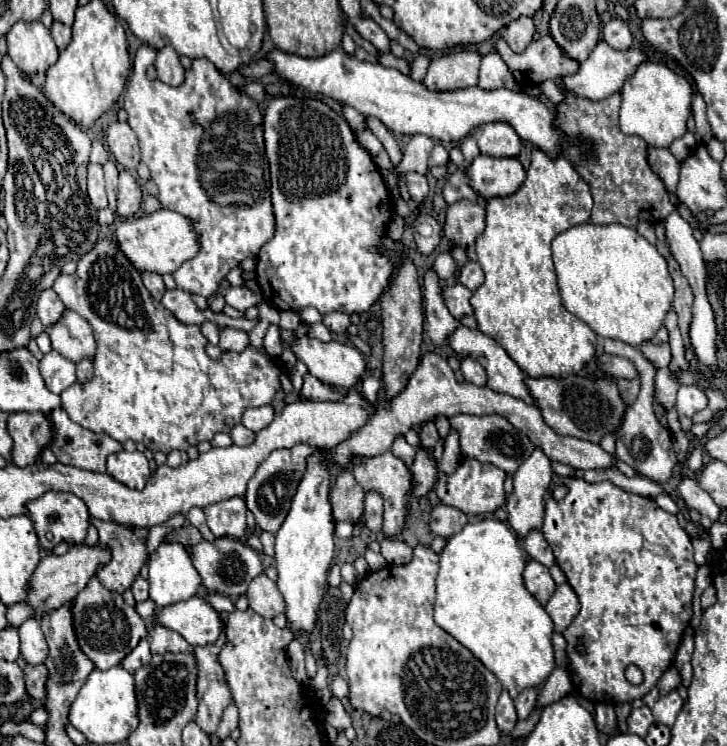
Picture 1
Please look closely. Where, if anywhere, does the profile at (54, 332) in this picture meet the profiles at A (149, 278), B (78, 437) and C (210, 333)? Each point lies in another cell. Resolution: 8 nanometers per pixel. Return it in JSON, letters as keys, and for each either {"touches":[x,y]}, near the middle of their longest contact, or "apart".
{"A":"apart","B":"apart","C":"apart"}

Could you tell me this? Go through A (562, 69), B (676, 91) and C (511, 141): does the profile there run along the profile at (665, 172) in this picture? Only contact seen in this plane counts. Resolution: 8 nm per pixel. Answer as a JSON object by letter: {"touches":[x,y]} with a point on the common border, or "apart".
{"A":"apart","B":{"touches":[658,147]},"C":"apart"}

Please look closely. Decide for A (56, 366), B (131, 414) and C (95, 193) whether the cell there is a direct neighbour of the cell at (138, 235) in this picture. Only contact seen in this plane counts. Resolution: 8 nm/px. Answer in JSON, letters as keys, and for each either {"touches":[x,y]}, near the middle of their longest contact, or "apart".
{"A":"apart","B":{"touches":[124,256]},"C":"apart"}

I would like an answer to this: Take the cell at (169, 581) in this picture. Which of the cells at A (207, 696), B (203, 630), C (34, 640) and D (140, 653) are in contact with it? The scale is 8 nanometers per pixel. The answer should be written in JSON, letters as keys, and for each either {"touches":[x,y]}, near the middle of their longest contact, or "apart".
{"A":"apart","B":{"touches":[178,601]},"C":"apart","D":"apart"}

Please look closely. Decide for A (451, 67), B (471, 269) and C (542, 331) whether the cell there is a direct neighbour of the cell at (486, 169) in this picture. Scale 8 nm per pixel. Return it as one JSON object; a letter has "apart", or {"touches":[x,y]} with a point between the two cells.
{"A":"apart","B":"apart","C":{"touches":[511,193]}}

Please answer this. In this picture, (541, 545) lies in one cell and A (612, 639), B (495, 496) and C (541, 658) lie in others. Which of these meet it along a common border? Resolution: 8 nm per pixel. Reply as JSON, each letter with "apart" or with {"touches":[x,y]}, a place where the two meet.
{"A":{"touches":[548,545]},"B":"apart","C":{"touches":[524,550]}}

